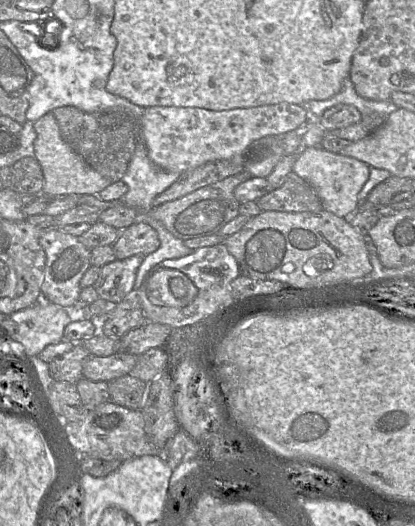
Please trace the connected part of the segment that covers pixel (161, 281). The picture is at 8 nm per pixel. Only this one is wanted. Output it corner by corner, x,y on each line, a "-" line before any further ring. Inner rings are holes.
161,269
155,272
147,284
150,302
160,307
184,307
197,295
198,289
181,271

